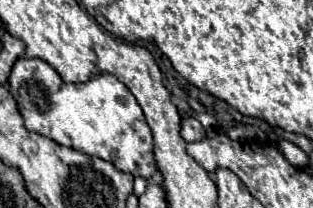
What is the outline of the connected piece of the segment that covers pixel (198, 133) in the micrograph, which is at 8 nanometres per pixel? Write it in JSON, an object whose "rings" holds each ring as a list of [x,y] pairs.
{"rings":[[[187,116],[181,120],[181,138],[185,142],[197,142],[197,140],[203,140],[205,138],[205,128],[203,124],[193,118],[193,116]]]}

